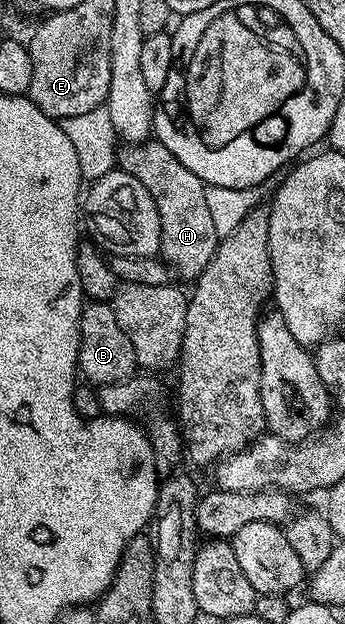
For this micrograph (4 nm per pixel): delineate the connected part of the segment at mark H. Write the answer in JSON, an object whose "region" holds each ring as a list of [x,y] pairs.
{"region":[[[157,139],[124,144],[118,150],[117,165],[129,175],[133,175],[133,179],[137,179],[137,183],[141,183],[141,187],[145,187],[145,191],[149,191],[149,195],[153,195],[157,215],[161,219],[159,253],[162,260],[167,262],[176,278],[184,277],[187,283],[194,282],[195,278],[201,275],[201,271],[205,271],[205,267],[209,267],[209,259],[213,259],[221,240],[217,235],[217,227],[213,227],[209,203],[205,203],[207,186],[203,184],[200,177],[193,175],[193,171],[189,171],[189,167],[185,167],[181,163],[181,159],[177,159],[177,155],[173,155],[173,151],[169,151],[169,147],[165,147]]]}

